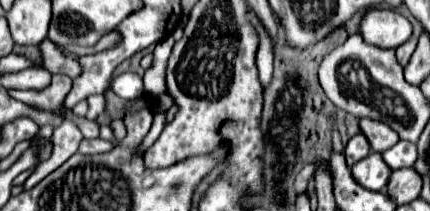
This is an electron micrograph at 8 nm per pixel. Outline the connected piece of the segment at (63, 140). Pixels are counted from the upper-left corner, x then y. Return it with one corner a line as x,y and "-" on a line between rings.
64,120
62,126
58,126
58,128
54,130
54,134
52,134
54,150
52,150
50,160
42,162
42,166
38,166
38,168
32,172
32,176
24,182
24,190
34,188
44,176
48,176
48,174
50,174
52,170
56,170
60,164
64,164
64,162
70,158
70,154
76,154
78,144
80,144
82,138
84,138
84,136
82,136
80,130
76,128
76,124

